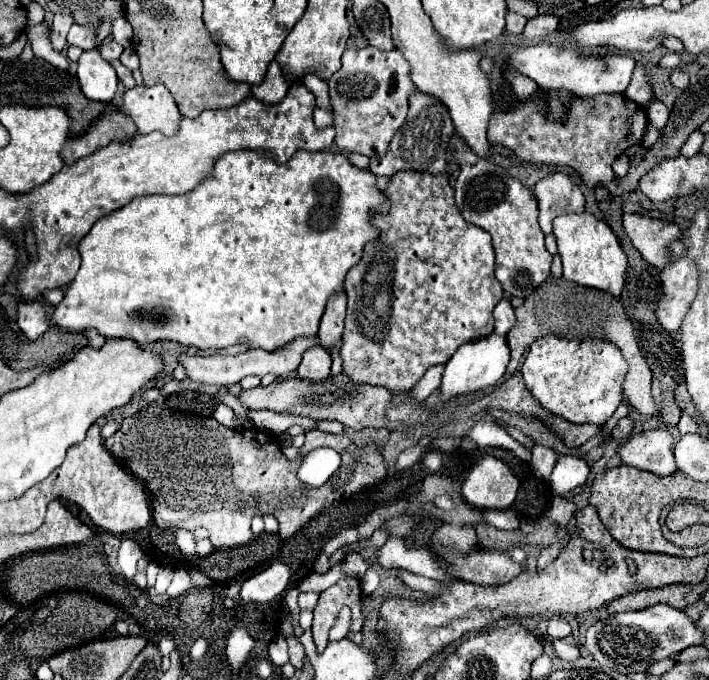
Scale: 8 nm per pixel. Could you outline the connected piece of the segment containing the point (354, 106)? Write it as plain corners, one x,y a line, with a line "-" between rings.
347,48
343,66
329,80
329,96
335,112
335,144
347,152
359,152
369,158
383,156
393,134
405,122
409,94
415,84
409,76
409,64
401,52
367,48

